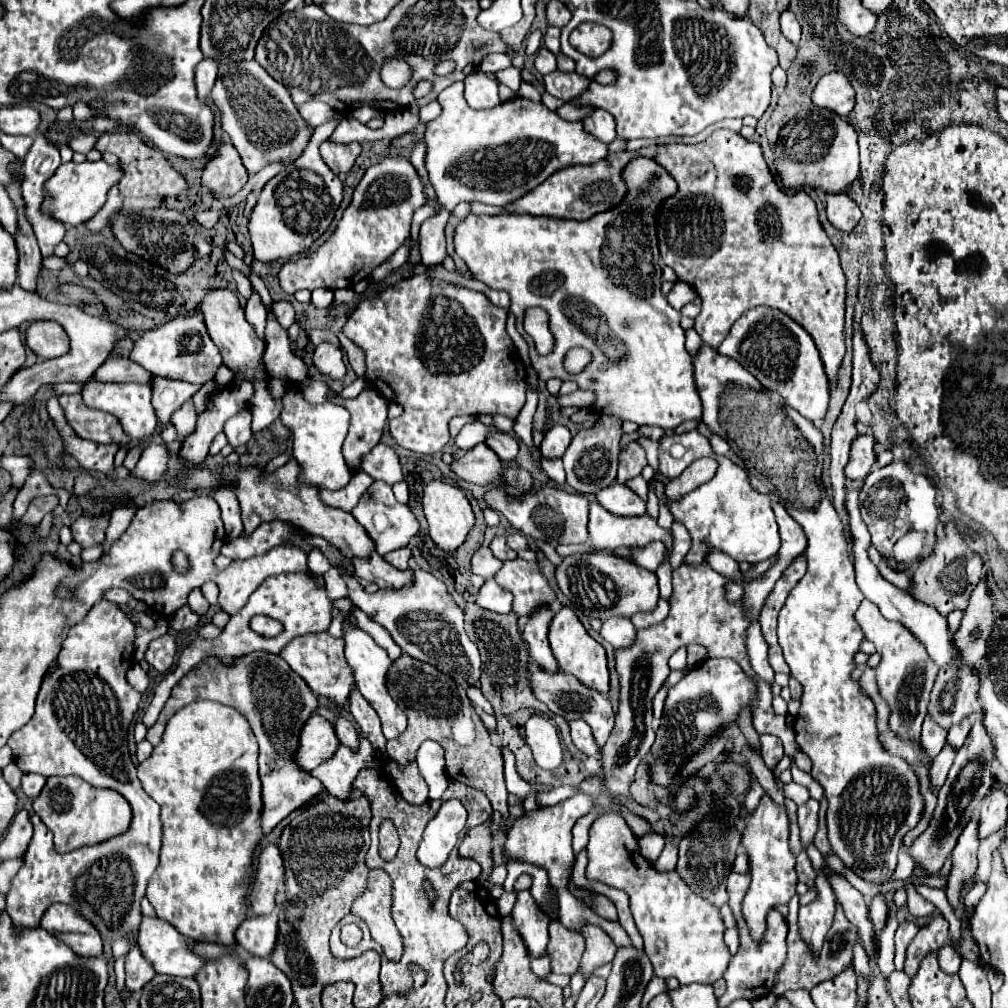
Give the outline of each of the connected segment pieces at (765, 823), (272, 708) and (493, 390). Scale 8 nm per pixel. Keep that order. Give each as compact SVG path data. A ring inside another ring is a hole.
M766 794L762 796L755 812L747 814L745 806L741 804L741 820L745 822L745 830L741 842L749 854L749 872L751 883L742 902L742 913L751 938L759 942L767 930L767 912L775 904L787 904L795 894L797 874L795 862L787 862L787 858L795 858L789 852L787 836L789 836L789 820L787 820L786 806L775 804ZM749 912L749 914L745 914Z
M251 652L237 658L237 664L233 666L221 664L219 658L207 658L203 664L187 672L173 688L157 722L147 730L147 740L153 746L159 744L167 720L177 710L197 700L215 700L219 704L237 708L251 724L259 742L259 778L263 792L263 808L259 820L265 834L269 834L295 808L303 806L313 796L325 790L317 778L313 778L309 772L299 770L299 766L291 762L299 730L309 714L317 708L317 698L307 682L303 682L303 678L299 678L299 674L295 674L291 666L283 662L283 658L269 652Z
M429 276L403 278L397 284L361 302L343 326L343 334L365 352L365 378L389 402L403 406L403 418L391 420L389 432L395 442L417 454L437 454L449 442L449 420L453 416L503 414L515 418L525 404L525 368L509 338L505 324L509 312L493 306L483 292L455 286Z

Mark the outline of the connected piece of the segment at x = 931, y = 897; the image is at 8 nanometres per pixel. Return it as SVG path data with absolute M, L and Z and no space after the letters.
M918 885L916 889L921 896L933 903L937 909L941 911L944 918L949 920L949 924L951 924L951 938L953 938L953 940L959 940L959 928L961 928L961 922L959 922L959 918L953 914L945 890L931 888L927 885Z

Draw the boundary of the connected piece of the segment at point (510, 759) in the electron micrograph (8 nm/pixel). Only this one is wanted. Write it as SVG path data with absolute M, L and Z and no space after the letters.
M501 746L501 750L503 750L503 760L505 760L505 782L507 782L507 790L509 790L513 796L517 796L517 798L523 800L523 798L527 798L527 796L531 794L531 788L529 788L529 784L527 784L525 780L521 780L519 774L517 774L513 752L507 750L507 748L503 748L503 746Z

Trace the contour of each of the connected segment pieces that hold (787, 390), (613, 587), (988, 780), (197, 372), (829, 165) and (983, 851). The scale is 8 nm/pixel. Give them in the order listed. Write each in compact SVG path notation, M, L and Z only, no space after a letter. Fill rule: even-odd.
M765 306L751 308L731 326L729 336L717 350L735 358L767 390L777 390L781 398L807 420L817 422L825 418L831 392L823 362L809 334L783 312Z
M601 550L591 556L567 556L561 566L557 566L557 584L577 612L587 618L599 618L601 622L613 616L631 618L637 612L653 612L659 600L655 574L635 566L635 562L625 562Z
M979 716L975 720L969 736L967 736L963 748L955 756L955 762L953 762L953 766L949 770L945 786L939 790L937 808L933 812L933 818L931 818L927 830L909 848L909 854L911 854L913 862L915 862L915 866L929 872L929 876L939 874L945 860L951 856L959 834L963 832L963 826L967 826L967 822L969 822L971 814L975 812L977 804L991 790L993 778L991 778L991 762L989 760L993 760L991 740L987 738L987 732L983 730L983 716Z
M201 316L175 318L155 330L141 334L129 358L133 358L133 362L143 366L151 374L165 376L165 378L177 378L177 380L185 380L191 384L205 384L207 380L215 376L217 368L221 366L219 350L211 342L207 334L207 326Z
M817 108L803 110L781 128L779 138L775 142L775 148L773 148L773 160L775 160L777 174L779 174L785 188L789 188L789 190L795 190L795 188L821 188L827 194L841 194L859 176L857 134L845 118L839 118L831 110L817 110Z
M1003 828L995 834L991 834L989 838L979 842L979 870L977 870L977 880L987 882L989 872L991 872L991 858L993 858L993 850L999 846L999 842L1005 838Z

